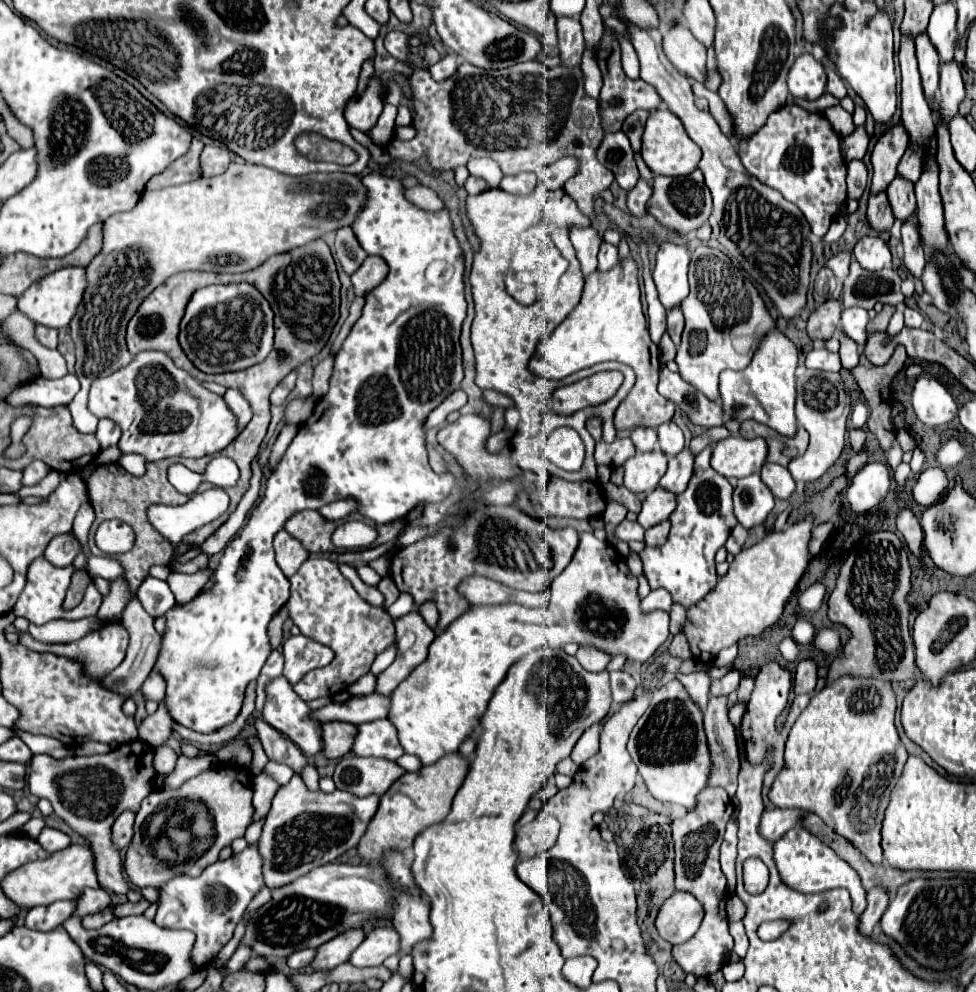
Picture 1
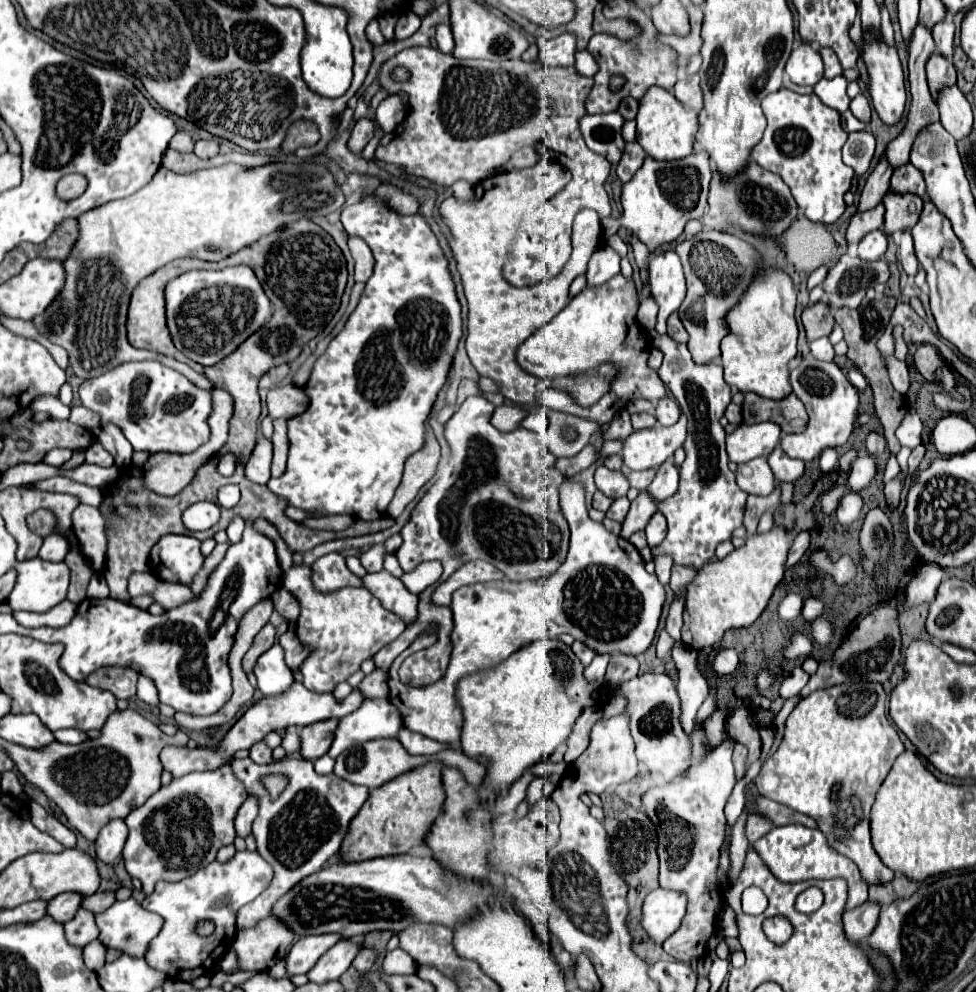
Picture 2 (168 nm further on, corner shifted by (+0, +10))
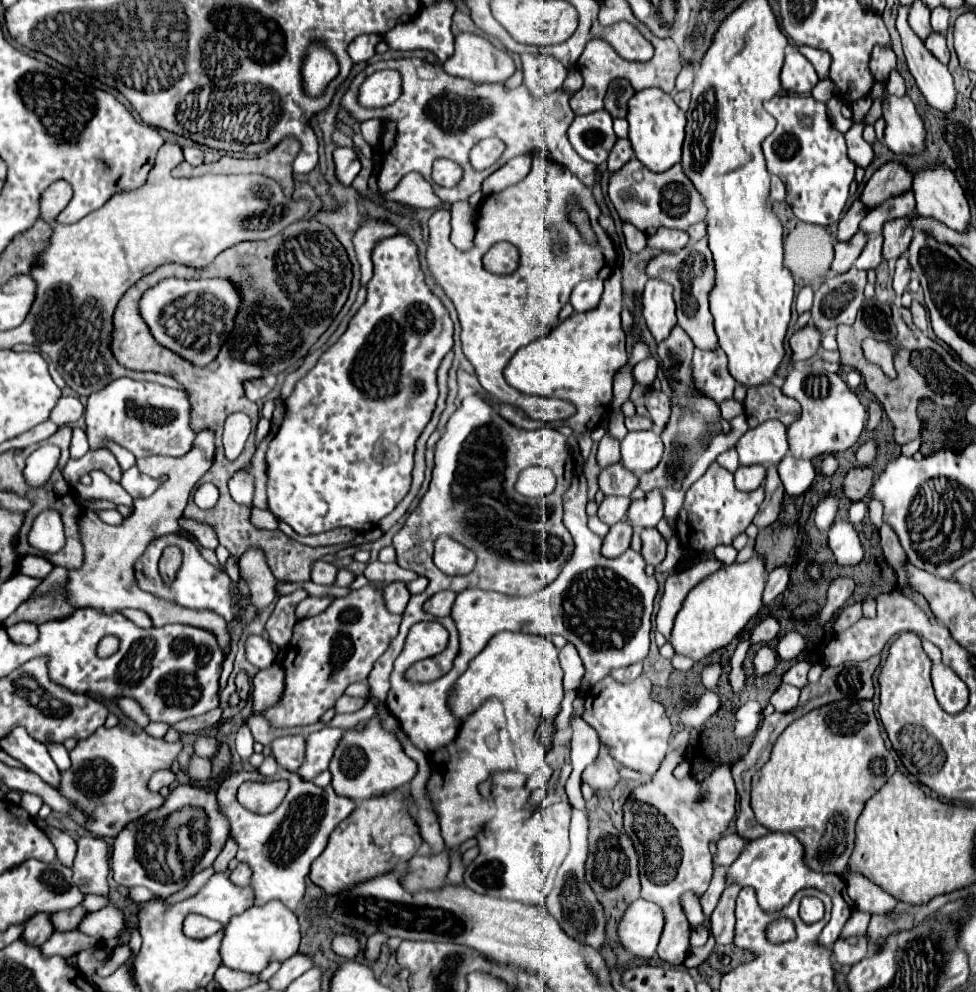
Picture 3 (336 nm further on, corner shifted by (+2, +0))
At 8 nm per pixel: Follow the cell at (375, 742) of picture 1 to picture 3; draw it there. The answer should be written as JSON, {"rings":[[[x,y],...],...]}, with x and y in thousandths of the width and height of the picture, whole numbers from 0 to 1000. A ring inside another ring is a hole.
{"rings":[[[333,732],[331,736],[315,742],[313,768],[308,770],[308,774],[304,778],[310,786],[321,786],[325,780],[335,776],[343,750],[347,750],[347,742],[351,742],[351,738],[353,736],[349,736],[349,734]]]}

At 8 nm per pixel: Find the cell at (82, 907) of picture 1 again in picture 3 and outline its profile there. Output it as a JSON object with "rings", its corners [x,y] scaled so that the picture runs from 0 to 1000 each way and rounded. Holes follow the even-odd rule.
{"rings":[[[36,921],[32,923],[32,927],[28,927],[24,931],[24,940],[22,940],[22,948],[30,954],[40,954],[44,952],[44,948],[48,948],[54,942],[52,929],[48,921]]]}

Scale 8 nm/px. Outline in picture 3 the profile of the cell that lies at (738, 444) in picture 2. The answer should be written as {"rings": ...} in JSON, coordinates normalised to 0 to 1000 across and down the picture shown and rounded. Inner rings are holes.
{"rings":[[[786,423],[767,431],[755,446],[757,468],[792,468],[796,470],[808,456],[806,431],[798,423]]]}

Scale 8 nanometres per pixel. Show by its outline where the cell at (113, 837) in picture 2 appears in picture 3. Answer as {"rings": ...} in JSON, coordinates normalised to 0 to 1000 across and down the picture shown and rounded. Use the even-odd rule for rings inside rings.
{"rings":[[[81,843],[79,863],[73,877],[75,877],[75,889],[85,901],[110,903],[112,855],[106,847],[93,845],[93,843]]]}

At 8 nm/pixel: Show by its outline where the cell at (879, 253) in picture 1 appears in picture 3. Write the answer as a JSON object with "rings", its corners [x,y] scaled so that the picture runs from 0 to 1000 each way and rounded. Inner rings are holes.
{"rings":[[[890,238],[882,258],[876,262],[876,268],[880,272],[890,272],[890,270],[899,270],[903,260],[903,246],[905,246],[905,238]]]}

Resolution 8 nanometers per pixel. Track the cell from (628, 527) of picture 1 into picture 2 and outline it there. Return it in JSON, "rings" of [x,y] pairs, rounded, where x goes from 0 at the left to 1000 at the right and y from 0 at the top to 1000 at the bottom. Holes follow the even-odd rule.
{"rings":[[[632,502],[628,506],[628,510],[622,514],[622,522],[626,524],[632,524],[632,526],[638,526],[640,520],[644,516],[644,504],[642,502]]]}

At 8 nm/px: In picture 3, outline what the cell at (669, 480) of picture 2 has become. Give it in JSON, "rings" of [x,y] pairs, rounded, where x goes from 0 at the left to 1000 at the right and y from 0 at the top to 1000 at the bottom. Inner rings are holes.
{"rings":[[[675,494],[663,496],[661,502],[649,504],[642,514],[642,526],[649,532],[671,532],[679,522],[679,500]]]}

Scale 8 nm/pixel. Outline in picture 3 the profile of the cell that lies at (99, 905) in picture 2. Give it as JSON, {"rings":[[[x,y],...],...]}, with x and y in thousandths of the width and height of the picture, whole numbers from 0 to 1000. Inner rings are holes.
{"rings":[[[79,913],[79,915],[69,917],[69,919],[56,919],[56,921],[52,921],[50,927],[52,927],[56,940],[69,940],[69,938],[77,938],[81,927],[85,927],[87,921],[89,921],[87,915]]]}

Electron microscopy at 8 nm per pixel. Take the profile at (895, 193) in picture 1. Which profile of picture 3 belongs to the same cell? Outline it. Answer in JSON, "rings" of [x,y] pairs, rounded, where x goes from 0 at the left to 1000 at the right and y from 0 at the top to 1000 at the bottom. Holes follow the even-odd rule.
{"rings":[[[921,220],[905,230],[905,262],[919,262],[923,256],[929,254],[931,244],[935,240],[935,230],[929,230],[929,222]]]}

